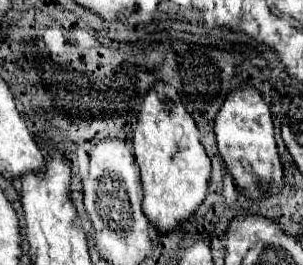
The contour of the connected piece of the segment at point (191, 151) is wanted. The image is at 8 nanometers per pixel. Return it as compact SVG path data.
M155 82L155 86L145 94L133 130L133 150L141 168L145 216L161 232L177 228L205 200L211 162L199 140L199 128L185 110L173 84Z

